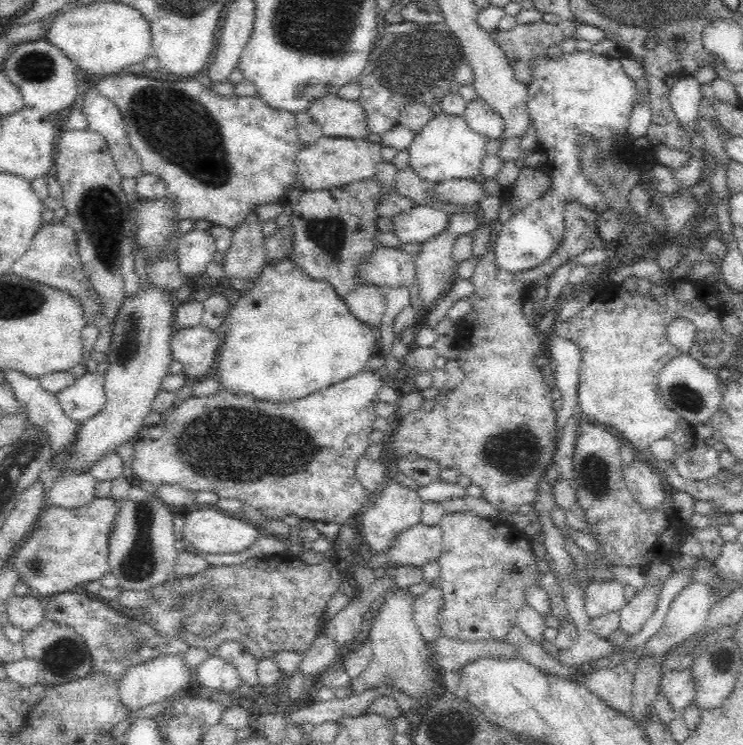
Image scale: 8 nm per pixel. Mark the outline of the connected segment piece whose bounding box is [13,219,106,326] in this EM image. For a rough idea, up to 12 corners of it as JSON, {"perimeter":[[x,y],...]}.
{"perimeter":[[40,225],[13,275],[81,303],[87,324],[105,317],[84,271],[74,229]]}

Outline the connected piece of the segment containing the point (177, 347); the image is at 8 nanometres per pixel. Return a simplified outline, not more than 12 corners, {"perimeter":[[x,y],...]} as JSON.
{"perimeter":[[177,330],[173,360],[197,380],[216,360],[222,331]]}

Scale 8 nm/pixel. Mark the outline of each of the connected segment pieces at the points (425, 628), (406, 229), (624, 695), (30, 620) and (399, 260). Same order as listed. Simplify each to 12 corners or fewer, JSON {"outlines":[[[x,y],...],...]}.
{"outlines":[[[434,586],[412,598],[412,619],[431,644],[438,636],[436,614],[442,606]],[[424,204],[393,219],[402,243],[447,231],[449,216]],[[627,665],[592,671],[584,683],[627,716],[633,674]],[[34,594],[7,600],[9,622],[32,632],[45,619]],[[380,248],[364,279],[380,288],[415,290],[415,261],[396,248]]]}

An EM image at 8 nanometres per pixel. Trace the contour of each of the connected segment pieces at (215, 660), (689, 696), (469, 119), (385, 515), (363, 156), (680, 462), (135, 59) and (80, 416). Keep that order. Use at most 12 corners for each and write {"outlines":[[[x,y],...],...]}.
{"outlines":[[[217,654],[194,667],[197,685],[237,692],[238,669]],[[690,670],[663,674],[659,686],[678,714],[692,705]],[[484,101],[467,103],[470,128],[486,140],[506,138],[504,119]],[[388,479],[356,520],[372,553],[421,523],[414,489]],[[323,136],[296,155],[306,191],[372,178],[381,144]],[[696,440],[692,450],[674,456],[685,479],[701,481],[723,470],[720,447]],[[89,3],[56,15],[45,40],[78,72],[104,78],[151,56],[130,5]],[[86,371],[57,394],[78,426],[104,410],[104,374]]]}

